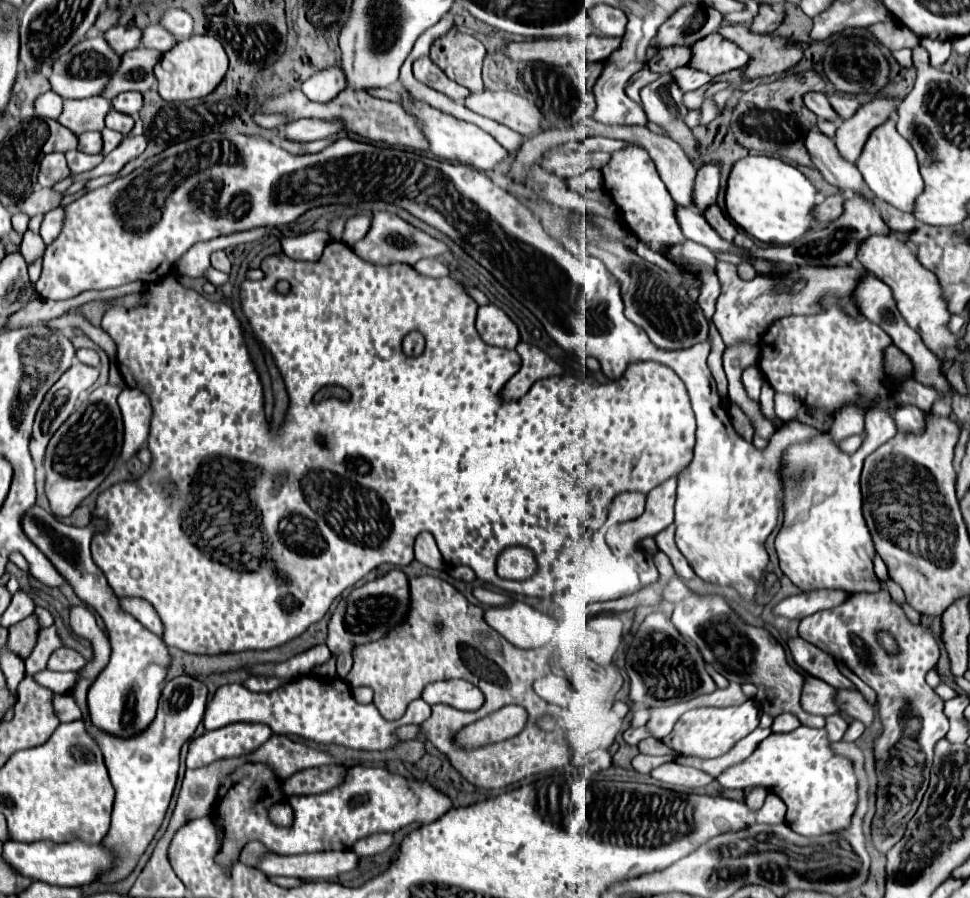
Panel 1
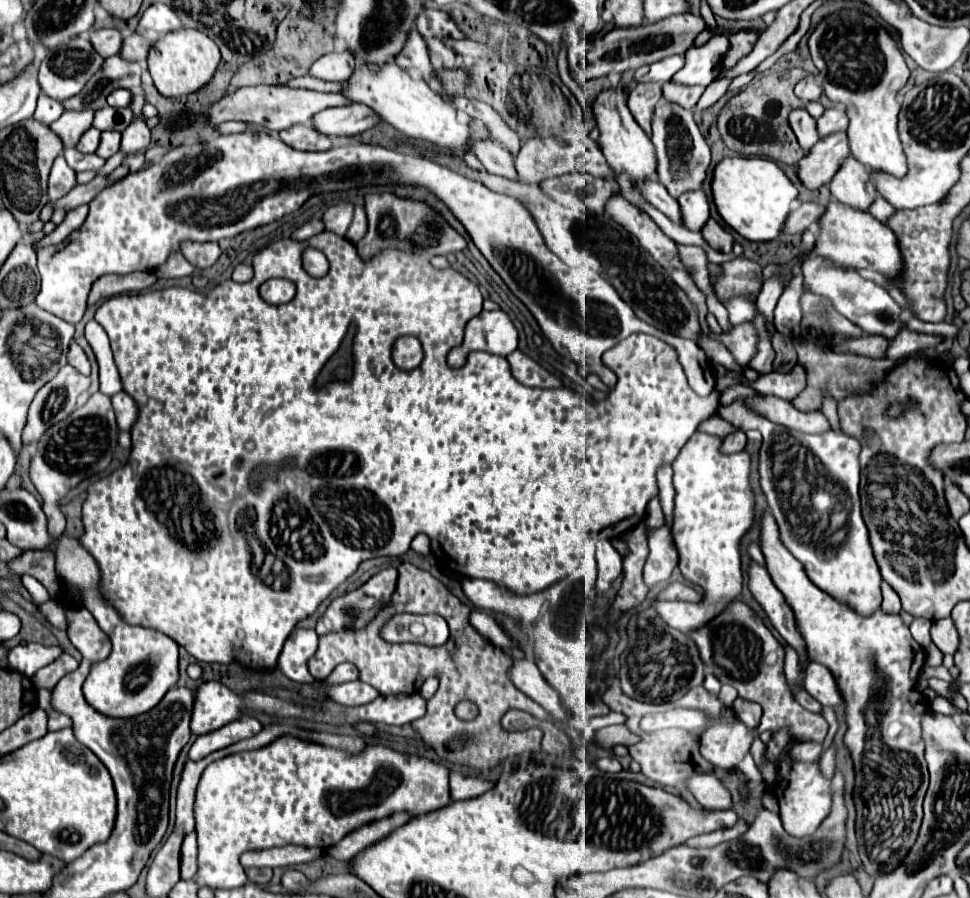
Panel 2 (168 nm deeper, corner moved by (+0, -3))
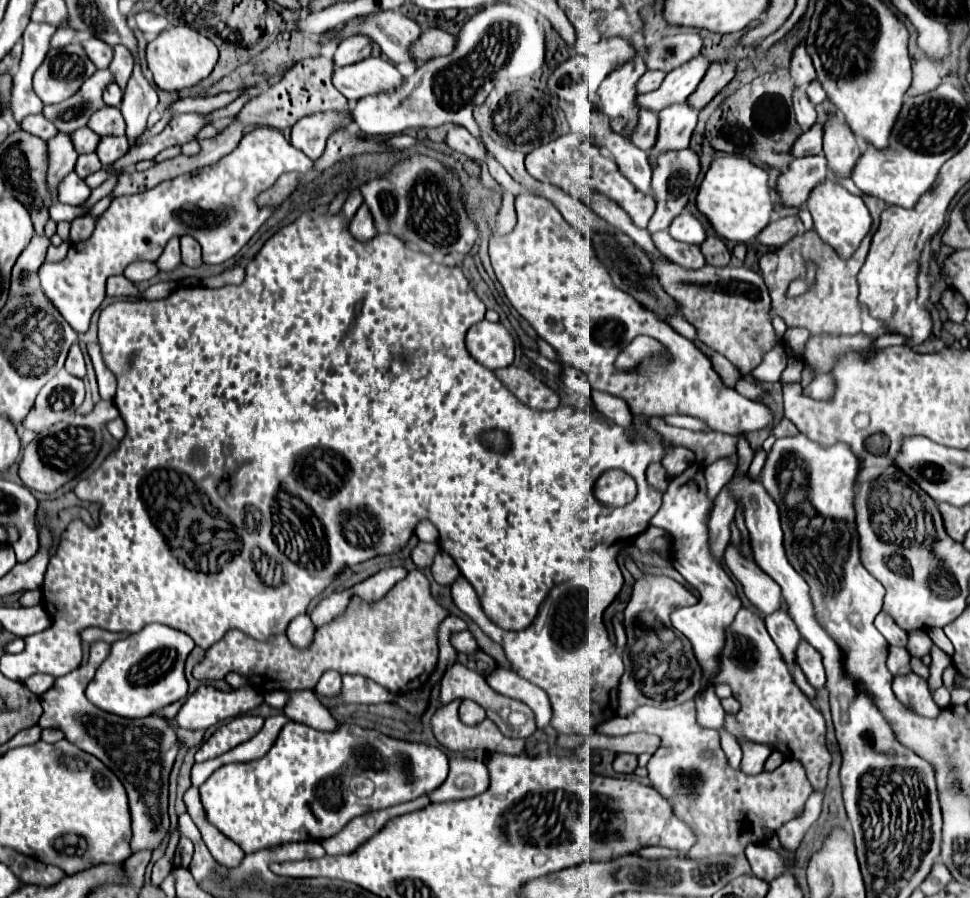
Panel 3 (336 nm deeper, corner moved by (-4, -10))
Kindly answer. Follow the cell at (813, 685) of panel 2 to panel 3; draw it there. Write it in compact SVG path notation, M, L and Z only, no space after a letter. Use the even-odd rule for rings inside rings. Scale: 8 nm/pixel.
M800 639L800 647L796 651L796 661L802 667L802 671L808 677L812 687L818 689L818 687L826 685L826 671L824 671L824 665L822 665L820 653L816 649L812 649L810 643L804 643Z

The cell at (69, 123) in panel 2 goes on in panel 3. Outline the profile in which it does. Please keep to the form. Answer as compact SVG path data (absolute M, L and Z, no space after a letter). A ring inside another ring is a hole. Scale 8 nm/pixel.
M58 133L54 139L48 141L48 175L46 175L46 183L48 183L48 189L50 189L52 201L56 201L56 187L60 183L60 179L64 179L64 175L74 171L76 157L78 157L78 153L74 151L68 133Z

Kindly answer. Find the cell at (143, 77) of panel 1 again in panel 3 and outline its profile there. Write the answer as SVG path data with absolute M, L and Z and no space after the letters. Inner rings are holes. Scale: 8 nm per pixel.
M108 69L96 71L88 81L84 81L84 85L80 87L80 91L76 91L76 95L58 105L44 105L42 113L48 121L56 123L58 131L72 133L74 129L84 127L90 115L104 105L102 91L110 83L114 83L114 79Z

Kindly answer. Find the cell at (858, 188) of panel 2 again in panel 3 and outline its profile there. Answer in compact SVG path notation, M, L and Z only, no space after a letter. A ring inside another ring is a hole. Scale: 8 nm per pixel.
M832 113L828 115L824 129L824 155L828 159L828 167L834 171L836 179L850 177L850 171L862 153L856 135L852 135L848 125Z

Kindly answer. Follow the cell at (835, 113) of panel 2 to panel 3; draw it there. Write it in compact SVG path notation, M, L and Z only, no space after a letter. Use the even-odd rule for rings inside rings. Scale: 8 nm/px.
M814 123L808 131L804 131L800 135L800 139L796 139L796 143L792 145L792 157L808 157L808 155L820 155L822 153L822 133L824 133L824 125Z

